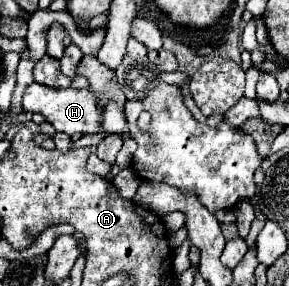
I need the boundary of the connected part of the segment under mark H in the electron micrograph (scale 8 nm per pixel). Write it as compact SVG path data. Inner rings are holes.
M30 83L26 89L24 89L24 99L22 99L22 107L24 111L30 111L30 113L42 113L46 117L48 123L54 125L56 131L62 131L62 133L76 133L76 135L92 135L92 133L98 133L102 127L100 127L100 121L102 121L102 115L98 111L98 97L90 91L90 89L82 89L82 91L76 91L76 89L62 89L62 91L54 91L52 87L42 87L38 83Z

